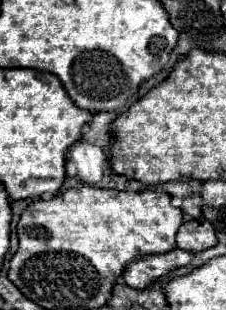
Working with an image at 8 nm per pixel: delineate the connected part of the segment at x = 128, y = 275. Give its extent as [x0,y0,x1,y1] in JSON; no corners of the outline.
[122,249,192,289]

